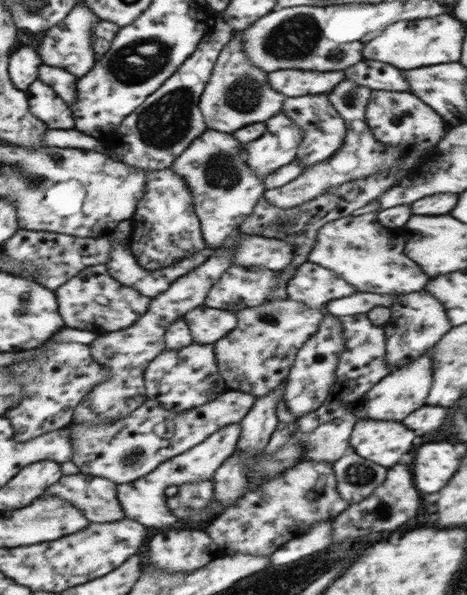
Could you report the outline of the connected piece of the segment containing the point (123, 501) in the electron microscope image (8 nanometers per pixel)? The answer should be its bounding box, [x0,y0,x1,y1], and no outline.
[117,423,240,532]

